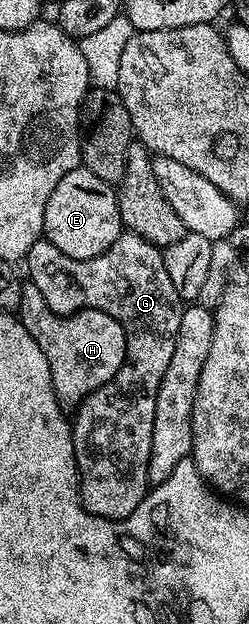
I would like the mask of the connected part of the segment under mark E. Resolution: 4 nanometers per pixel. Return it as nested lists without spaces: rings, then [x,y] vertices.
[[[76,168],[70,170],[53,188],[53,196],[45,204],[45,216],[43,217],[43,232],[46,241],[53,243],[58,250],[65,252],[65,256],[76,258],[77,260],[89,260],[101,252],[105,252],[117,240],[121,232],[119,221],[119,199],[114,185],[101,176],[93,176],[86,168]]]

